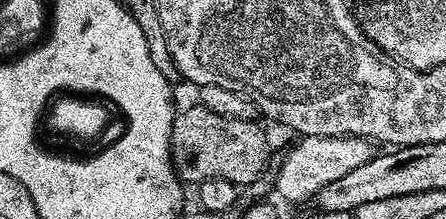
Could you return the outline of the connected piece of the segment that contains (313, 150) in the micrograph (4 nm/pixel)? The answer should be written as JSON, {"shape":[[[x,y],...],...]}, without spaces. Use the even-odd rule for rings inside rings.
{"shape":[[[308,136],[299,137],[298,143],[286,154],[286,159],[278,166],[278,175],[272,178],[273,189],[286,202],[306,202],[313,199],[332,180],[340,180],[347,172],[368,164],[376,150],[365,138],[356,136]]]}

